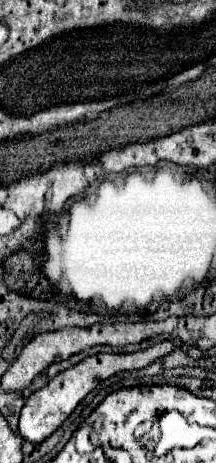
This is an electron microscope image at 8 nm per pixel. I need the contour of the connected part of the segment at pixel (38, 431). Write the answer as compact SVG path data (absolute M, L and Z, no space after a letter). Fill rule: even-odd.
M169 340L165 342L159 342L155 346L149 346L145 350L139 350L139 352L131 352L131 354L97 354L97 356L89 356L85 360L81 360L79 364L59 372L53 380L47 382L47 386L43 386L41 390L33 392L23 410L21 410L21 418L19 418L19 434L33 442L33 444L39 444L43 442L45 438L49 438L65 420L67 416L77 408L77 404L91 392L97 388L97 384L101 380L107 380L109 376L117 374L117 372L123 372L123 370L139 370L139 368L145 368L149 364L153 364L155 360L167 356L169 352L173 350L173 344Z

